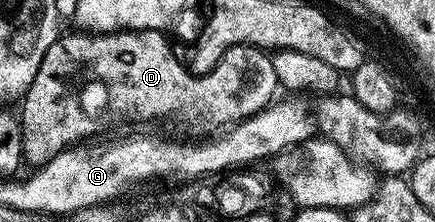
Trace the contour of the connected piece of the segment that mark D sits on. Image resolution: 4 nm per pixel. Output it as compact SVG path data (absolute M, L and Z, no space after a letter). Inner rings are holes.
M130 29L119 33L94 33L92 31L76 31L77 33L66 32L58 37L55 43L51 43L51 47L47 47L47 55L43 55L43 63L39 63L39 71L35 71L35 79L31 83L31 87L26 91L23 100L20 102L21 109L19 113L22 118L27 119L27 148L24 151L24 160L26 162L33 161L37 157L36 164L38 166L46 165L51 159L55 159L55 155L59 155L62 151L61 145L55 145L55 135L53 128L57 121L61 121L61 141L69 141L74 146L84 142L86 139L93 139L96 133L101 133L104 129L109 129L112 125L145 125L148 121L174 121L181 129L186 129L190 133L190 138L201 139L206 135L216 134L218 131L228 130L237 124L238 121L244 121L246 117L253 117L261 109L271 104L278 96L279 86L277 76L275 75L275 67L273 66L272 56L268 52L262 51L252 45L236 45L231 47L221 56L220 63L209 73L199 73L194 75L188 68L181 66L181 61L175 54L171 53L171 49L165 42L166 34L161 31L150 31L148 29ZM61 101L65 101L65 105L69 105L69 109L81 109L81 113L73 113L73 117L69 117L69 113L65 113L65 117L61 117L61 113L56 113L57 109L61 109Z

